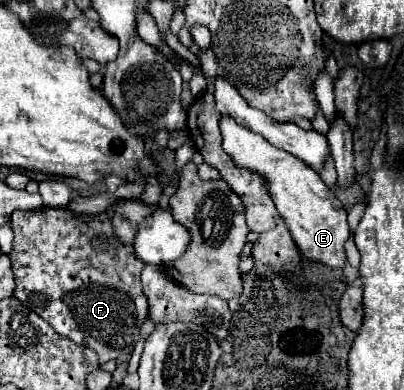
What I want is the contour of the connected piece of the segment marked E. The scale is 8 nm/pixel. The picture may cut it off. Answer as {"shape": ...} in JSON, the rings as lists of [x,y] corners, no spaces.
{"shape":[[[221,115],[219,127],[223,135],[223,149],[233,159],[233,163],[241,169],[257,173],[265,181],[265,187],[279,215],[285,219],[285,225],[293,235],[299,251],[313,261],[341,269],[345,265],[345,241],[351,235],[347,225],[347,211],[333,191],[321,181],[319,173],[311,171],[311,167],[307,167],[307,163],[299,161],[295,155],[273,147],[261,135],[239,127],[229,115]]]}

